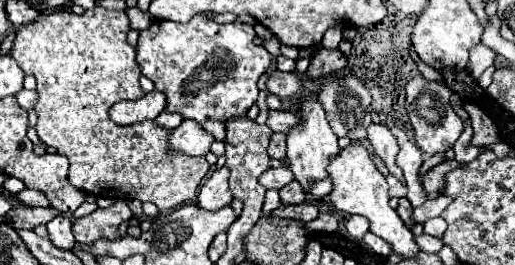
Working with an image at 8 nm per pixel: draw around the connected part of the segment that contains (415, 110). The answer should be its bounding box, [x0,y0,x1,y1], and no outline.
[405,75,463,155]

